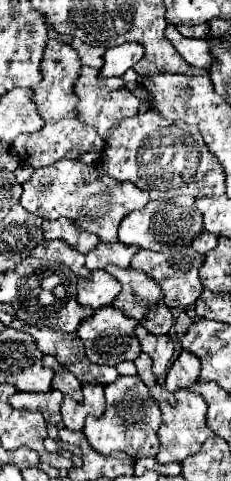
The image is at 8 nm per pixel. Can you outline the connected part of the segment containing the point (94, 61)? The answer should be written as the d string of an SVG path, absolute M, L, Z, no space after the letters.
M72 40L72 46L78 50L84 66L100 68L104 64L104 58L102 56L104 56L106 50L102 50L102 46L88 46L88 44L80 42L80 40Z

